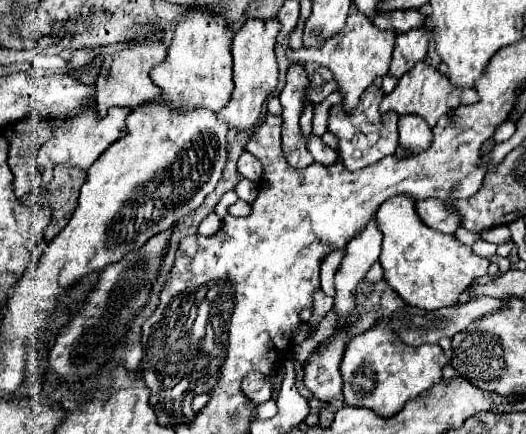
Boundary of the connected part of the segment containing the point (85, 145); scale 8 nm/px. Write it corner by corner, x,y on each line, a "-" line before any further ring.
93,106
91,110
83,110
83,114
75,114
75,118
67,118
63,126
55,128
51,138
39,148
39,154
37,154
39,170
45,170
49,162
63,164
63,166
77,166
77,168
87,170
113,142
117,142
119,138
123,138
123,134
127,134
125,118
129,116
129,112
131,110
115,108
115,110
109,110
107,116
95,118
95,106

